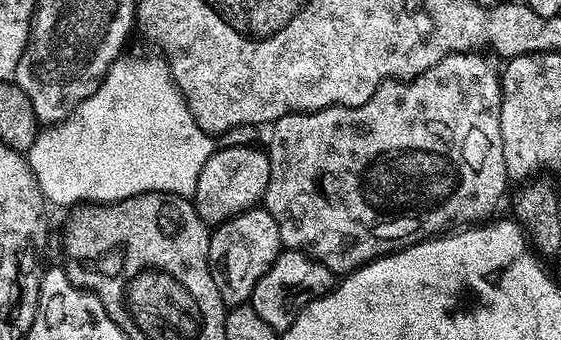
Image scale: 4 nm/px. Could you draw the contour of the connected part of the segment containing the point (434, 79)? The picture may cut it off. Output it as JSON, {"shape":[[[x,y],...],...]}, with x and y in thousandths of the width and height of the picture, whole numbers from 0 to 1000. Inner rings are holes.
{"shape":[[[856,153],[807,156],[791,168],[775,197],[754,209],[731,238],[695,232],[681,244],[640,315],[594,309],[586,321],[565,321],[560,332],[513,332],[485,359],[487,394],[480,403],[476,447],[483,479],[483,526],[469,582],[469,612],[490,644],[497,668],[501,715],[508,732],[526,732],[576,774],[595,809],[620,809],[647,788],[661,768],[684,756],[725,721],[761,709],[809,668],[829,668],[838,656],[857,656],[881,635],[879,612],[900,568],[900,471],[897,468],[897,409],[889,374],[893,335],[893,229],[888,206]]]}

